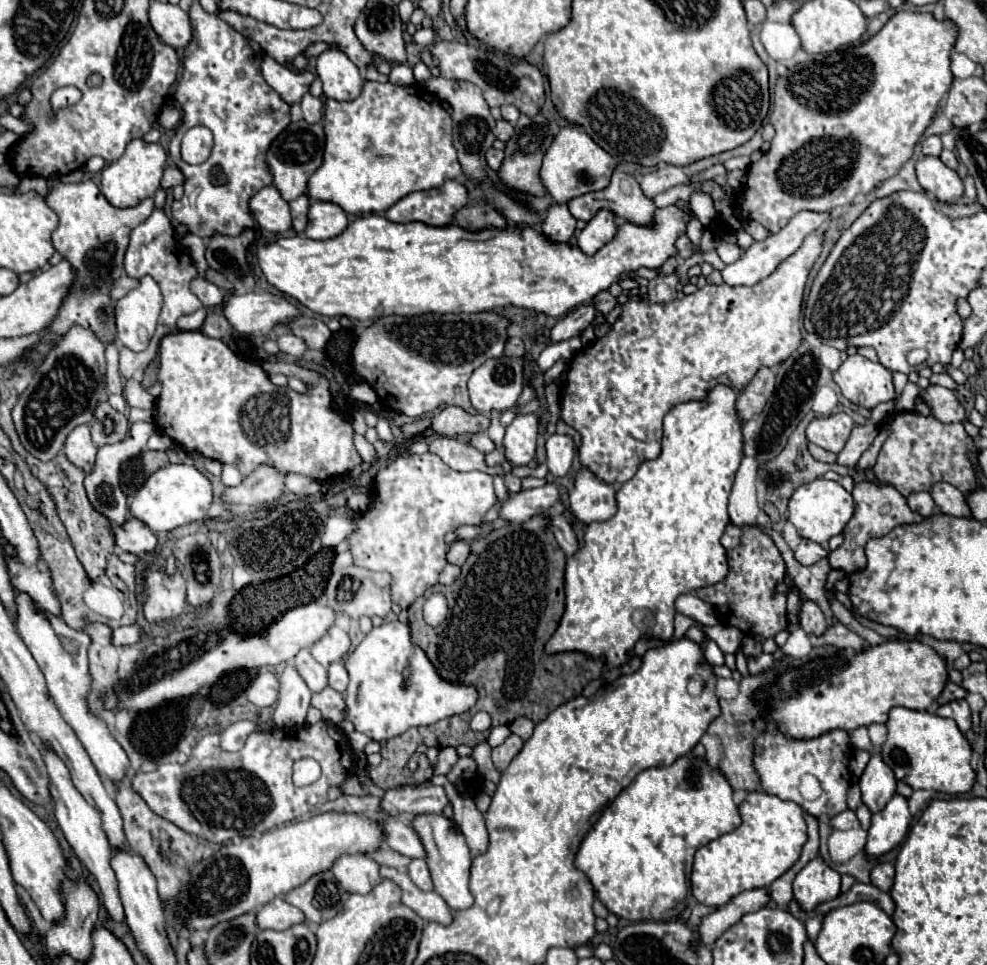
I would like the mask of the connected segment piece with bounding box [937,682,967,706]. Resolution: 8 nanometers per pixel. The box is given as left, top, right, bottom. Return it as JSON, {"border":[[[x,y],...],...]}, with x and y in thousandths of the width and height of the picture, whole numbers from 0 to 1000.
{"border":[[[961,707],[961,709],[955,713],[953,721],[949,723],[949,730],[953,732],[953,730],[959,730],[959,727],[964,727],[964,725],[972,725],[972,723],[978,723],[978,721],[980,721],[980,715],[978,715],[978,713],[974,713],[974,711],[970,711],[970,709]]]}

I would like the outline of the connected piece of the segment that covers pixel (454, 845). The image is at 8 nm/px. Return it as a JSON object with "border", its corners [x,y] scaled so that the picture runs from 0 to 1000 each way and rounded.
{"border":[[[431,844],[422,846],[420,862],[425,864],[431,881],[433,881],[433,897],[441,916],[441,924],[453,935],[457,943],[471,943],[479,939],[479,926],[475,922],[475,899],[477,899],[477,885],[471,875],[467,862],[457,860],[457,852],[449,844]]]}

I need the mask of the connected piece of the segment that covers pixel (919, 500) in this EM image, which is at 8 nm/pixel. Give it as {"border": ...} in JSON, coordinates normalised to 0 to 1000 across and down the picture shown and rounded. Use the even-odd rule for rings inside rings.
{"border":[[[929,510],[929,512],[921,512],[919,514],[919,522],[925,531],[933,533],[933,535],[943,535],[947,528],[947,520],[943,516],[941,510]]]}

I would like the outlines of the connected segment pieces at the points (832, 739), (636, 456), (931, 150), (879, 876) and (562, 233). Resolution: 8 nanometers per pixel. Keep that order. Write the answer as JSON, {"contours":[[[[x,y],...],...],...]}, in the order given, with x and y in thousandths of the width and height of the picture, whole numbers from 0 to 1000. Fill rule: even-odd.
{"contours":[[[[781,752],[775,756],[771,779],[763,781],[763,798],[767,800],[769,812],[777,823],[785,823],[791,829],[801,829],[826,848],[830,848],[832,844],[844,848],[844,844],[850,844],[852,839],[858,837],[858,817],[862,810],[860,802],[862,783],[864,783],[864,773],[856,756],[842,756],[820,767],[805,767],[795,763],[787,752]],[[814,802],[822,802],[830,808],[834,817],[830,827],[816,829],[812,825],[810,810]]],[[[826,238],[814,249],[805,263],[795,267],[783,284],[765,296],[714,294],[710,301],[676,315],[660,315],[649,311],[633,313],[629,327],[619,342],[611,350],[595,356],[576,377],[568,435],[589,450],[589,481],[599,485],[617,502],[635,499],[653,477],[664,477],[668,473],[672,431],[682,421],[698,415],[710,415],[726,398],[753,404],[771,379],[783,381],[799,371],[799,367],[803,367],[803,363],[807,363],[812,356],[814,303],[832,257],[834,238]]],[[[941,141],[935,145],[935,160],[937,162],[951,162],[953,160],[953,143]]],[[[889,895],[882,904],[882,914],[884,918],[889,918],[891,922],[901,924],[905,918],[905,910],[907,910],[907,899],[903,895]]],[[[560,211],[554,218],[554,224],[548,232],[548,242],[556,247],[558,251],[576,251],[576,247],[583,240],[583,226],[579,224],[576,216],[570,211]]]]}

